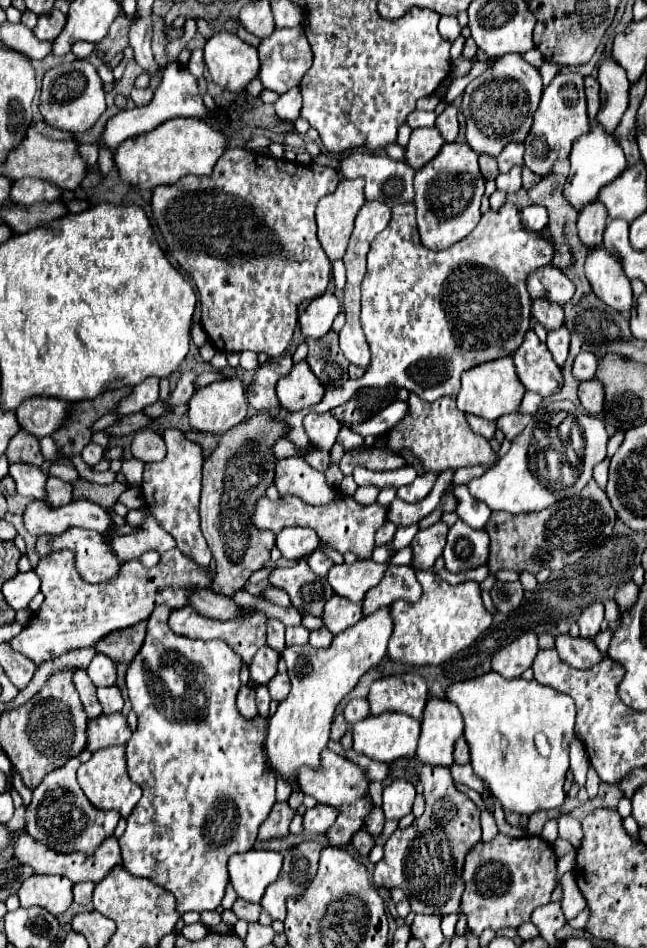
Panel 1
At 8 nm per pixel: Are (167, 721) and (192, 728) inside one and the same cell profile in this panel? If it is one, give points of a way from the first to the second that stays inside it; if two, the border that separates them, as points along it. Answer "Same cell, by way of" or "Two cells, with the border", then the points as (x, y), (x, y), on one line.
Same cell, by way of (176, 734)

